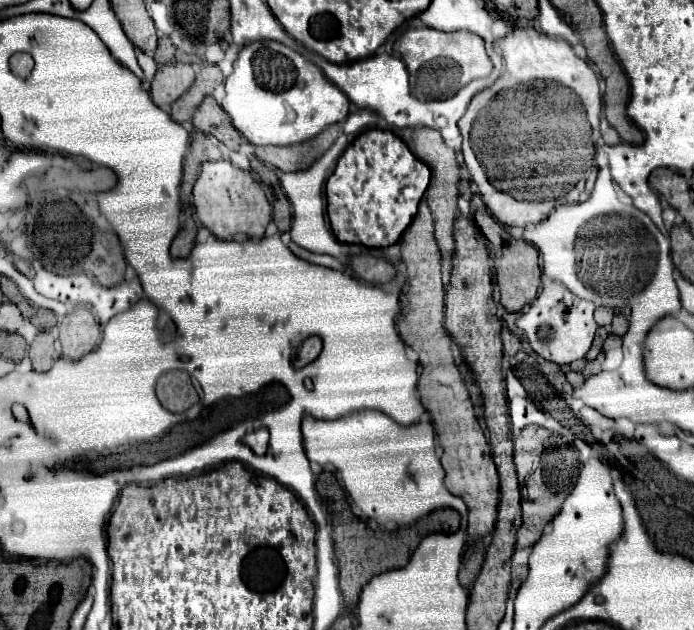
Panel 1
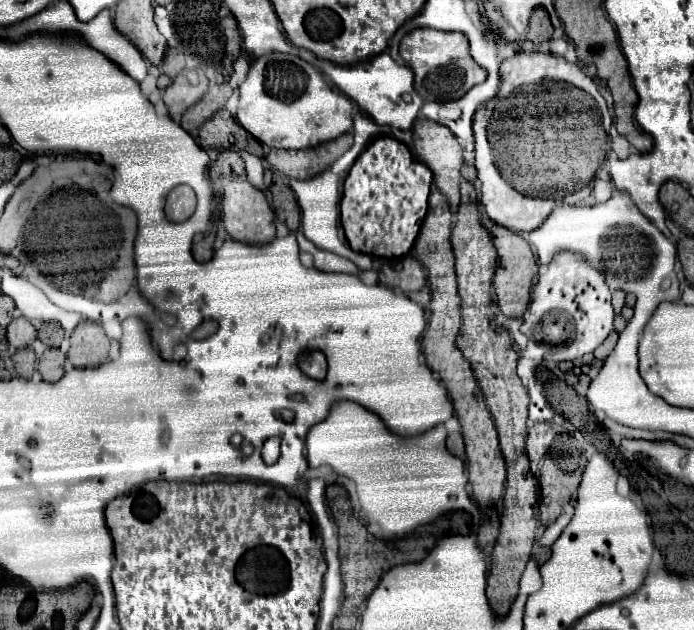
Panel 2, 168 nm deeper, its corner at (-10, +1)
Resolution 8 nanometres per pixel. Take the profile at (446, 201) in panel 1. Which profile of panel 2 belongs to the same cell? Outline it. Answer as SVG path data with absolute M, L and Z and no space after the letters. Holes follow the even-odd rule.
M418 118L414 122L412 134L414 134L414 150L412 150L414 158L422 160L432 170L434 188L438 188L448 198L450 212L456 214L458 204L460 204L460 170L462 170L462 164L464 164L462 146L458 144L456 136L446 126L438 124L438 122L432 122L432 120L426 120L426 118Z

